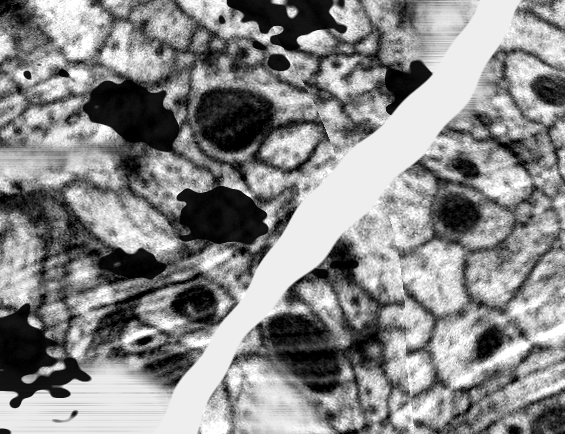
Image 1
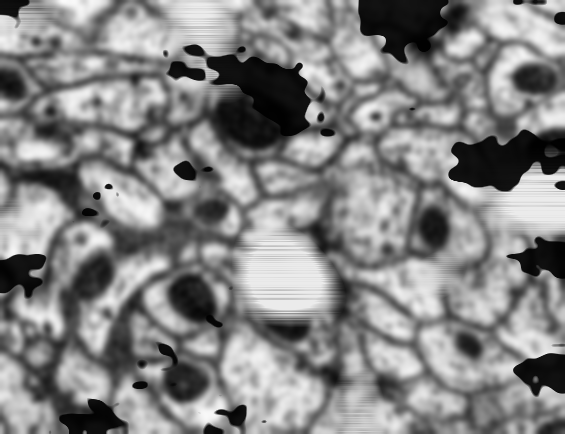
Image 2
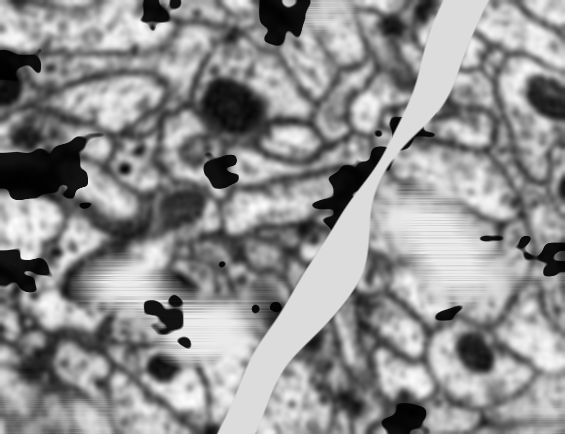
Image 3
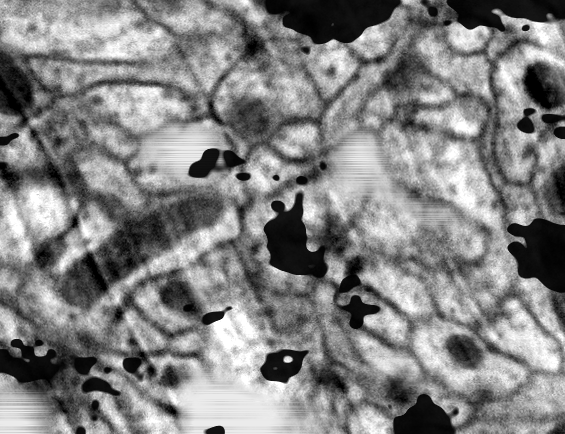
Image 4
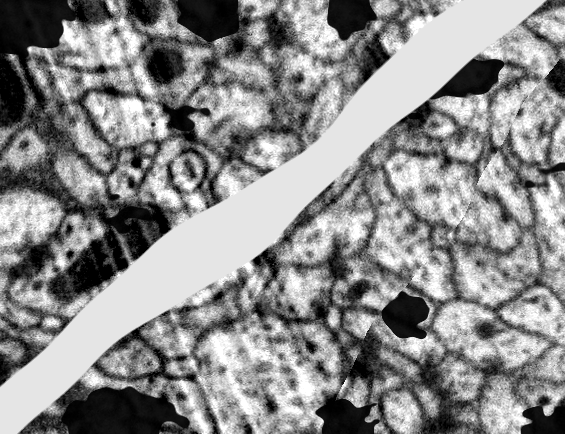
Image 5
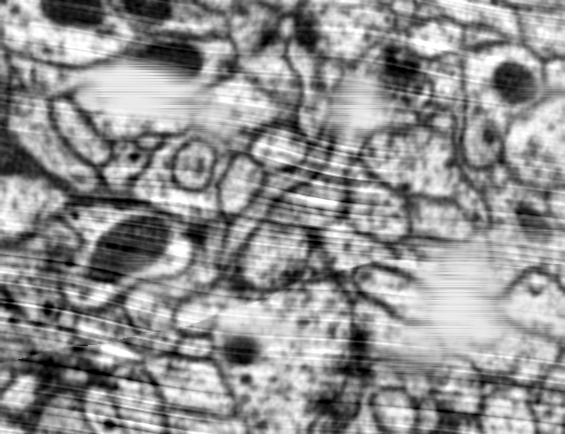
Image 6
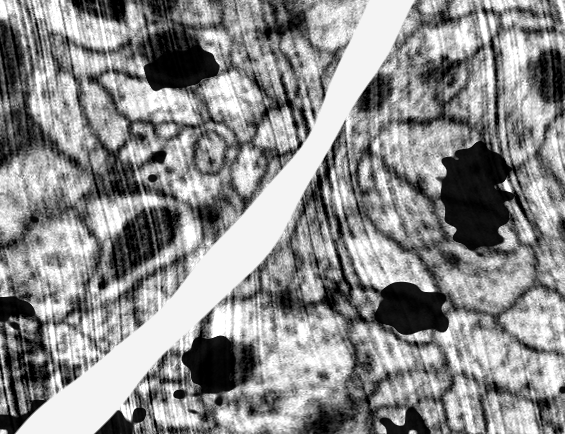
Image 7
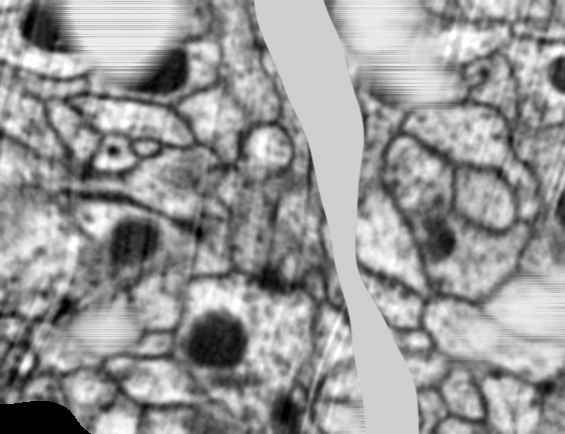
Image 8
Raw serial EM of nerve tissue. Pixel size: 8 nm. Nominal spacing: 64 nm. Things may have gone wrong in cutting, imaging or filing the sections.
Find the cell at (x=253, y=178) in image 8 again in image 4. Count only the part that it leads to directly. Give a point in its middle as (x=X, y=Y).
(x=297, y=140)

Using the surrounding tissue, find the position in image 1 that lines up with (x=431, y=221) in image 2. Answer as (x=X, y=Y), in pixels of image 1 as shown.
(x=456, y=209)

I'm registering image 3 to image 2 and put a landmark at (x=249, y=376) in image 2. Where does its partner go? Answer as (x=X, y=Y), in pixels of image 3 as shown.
(x=231, y=370)

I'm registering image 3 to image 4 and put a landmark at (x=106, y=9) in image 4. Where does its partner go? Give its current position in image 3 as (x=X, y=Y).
(x=102, y=1)

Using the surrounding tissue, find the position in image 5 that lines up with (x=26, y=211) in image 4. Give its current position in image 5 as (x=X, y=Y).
(x=9, y=225)

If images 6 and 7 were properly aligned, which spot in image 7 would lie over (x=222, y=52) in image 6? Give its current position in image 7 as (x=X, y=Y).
(x=217, y=46)

